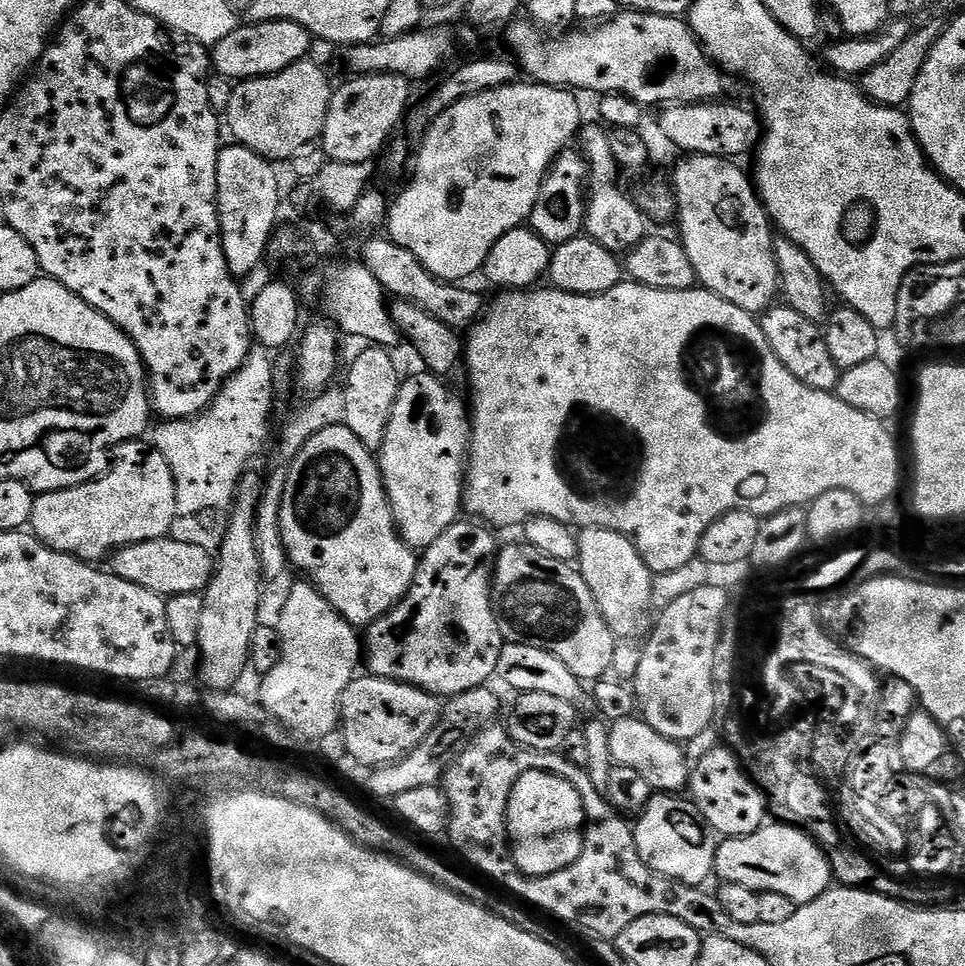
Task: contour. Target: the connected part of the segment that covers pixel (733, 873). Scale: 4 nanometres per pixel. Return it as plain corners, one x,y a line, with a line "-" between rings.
768,822
749,836
729,836
716,849
715,875
725,884
750,886
755,892
786,894
797,906
814,902
833,887
828,854
807,832
783,822

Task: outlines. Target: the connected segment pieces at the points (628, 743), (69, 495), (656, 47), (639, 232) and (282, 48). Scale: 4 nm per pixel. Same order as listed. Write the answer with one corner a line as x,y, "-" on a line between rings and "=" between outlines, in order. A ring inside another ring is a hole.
631,716
611,721
609,727
610,754
613,765
630,766
637,774
642,774
650,782
653,793
680,794
688,787
690,763
685,756
685,749
679,743
654,730
642,718
=
143,439
127,440
125,444
115,449
114,459
111,461
110,467
104,475
92,480
89,484
79,484
73,488
66,490
58,490
57,492
42,492
37,495
34,502
34,514
30,531
37,540
41,540
47,548
52,548
55,552
69,552
71,556
76,556
80,560
89,562
100,562
112,555
117,548
124,548
127,544
137,544
138,542
150,542
151,540
162,540
169,535
168,532
172,528
172,523
178,520
176,514
176,487
174,486
174,474
170,474
170,466
166,462
166,458
162,458
162,454
151,443
144,444
=
621,10
617,12
616,17
612,20
606,20
595,25
596,32
572,32
565,31
563,34
549,34
547,31
541,30
537,25
533,24
531,19
516,18
507,25
508,44
512,47
515,59
518,61
518,68
521,73
524,72
525,77
531,78
537,84
551,84
554,88
567,88
569,90
577,90
581,88
584,92
596,92
595,94
615,94
618,96
628,96
634,102
638,102
641,106
649,106
648,104
660,104
659,106
686,105
686,104
702,104
705,102
719,101
720,96
724,92
725,75
708,59
708,55
704,53
700,46
700,41
696,35
692,33
692,29
688,27
683,19
675,16
659,16
658,14
650,14
649,12
629,12
=
585,123
578,133
578,151
588,166
586,181
587,204
584,210
584,232
598,246
606,246
606,250
617,254
627,254
634,246
638,246
650,235
650,221
644,215
639,203
632,200
620,189
616,179
622,176
616,165
614,154
610,154
610,142
605,125
-
580,144
580,145
579,145
=
271,20
261,24
245,23
238,26
222,42
218,42
211,49
210,64
215,75
225,76
230,81
253,80
259,76
278,74
298,61
305,59
314,45
313,36
298,22
285,20

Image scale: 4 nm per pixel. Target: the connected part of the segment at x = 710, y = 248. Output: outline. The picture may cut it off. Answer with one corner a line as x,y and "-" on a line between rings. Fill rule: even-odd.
685,155
676,164
670,183
676,197
676,210
680,233
678,239
684,245
686,258
694,265
699,287
734,302
742,310
753,314
773,307
780,291
780,271
774,247
774,228
768,219
753,181
731,159
712,156

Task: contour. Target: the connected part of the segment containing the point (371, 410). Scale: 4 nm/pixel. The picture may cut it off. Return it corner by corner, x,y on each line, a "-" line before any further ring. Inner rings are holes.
375,346
365,349
351,364
346,384
342,386
346,400
344,424
367,449
376,452
385,440
386,426
389,425
390,414
397,400
402,375
400,376
392,354
387,349

